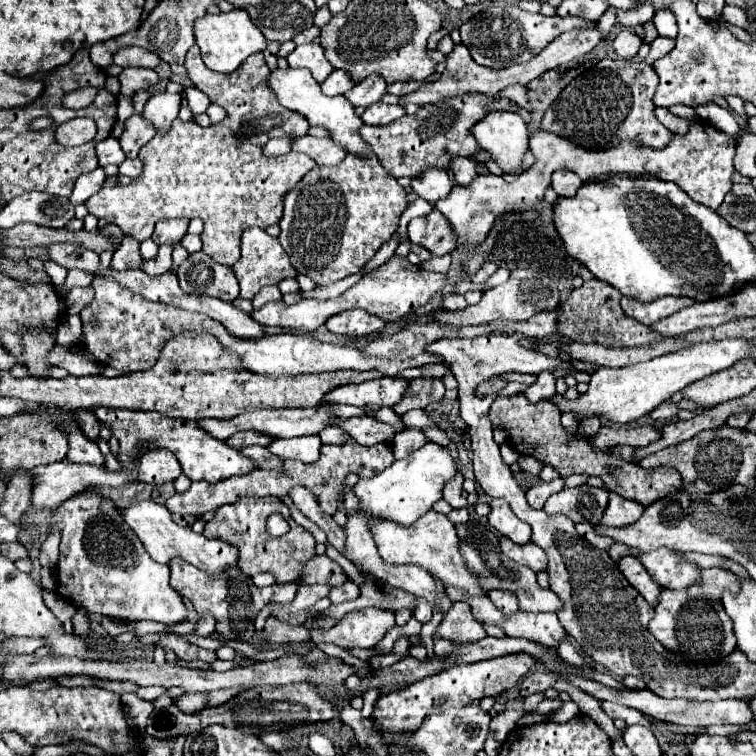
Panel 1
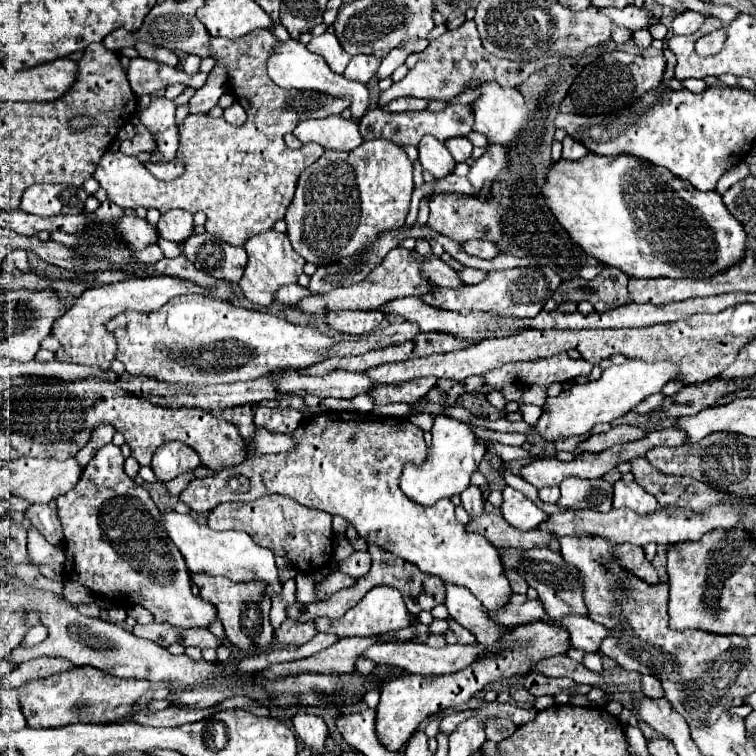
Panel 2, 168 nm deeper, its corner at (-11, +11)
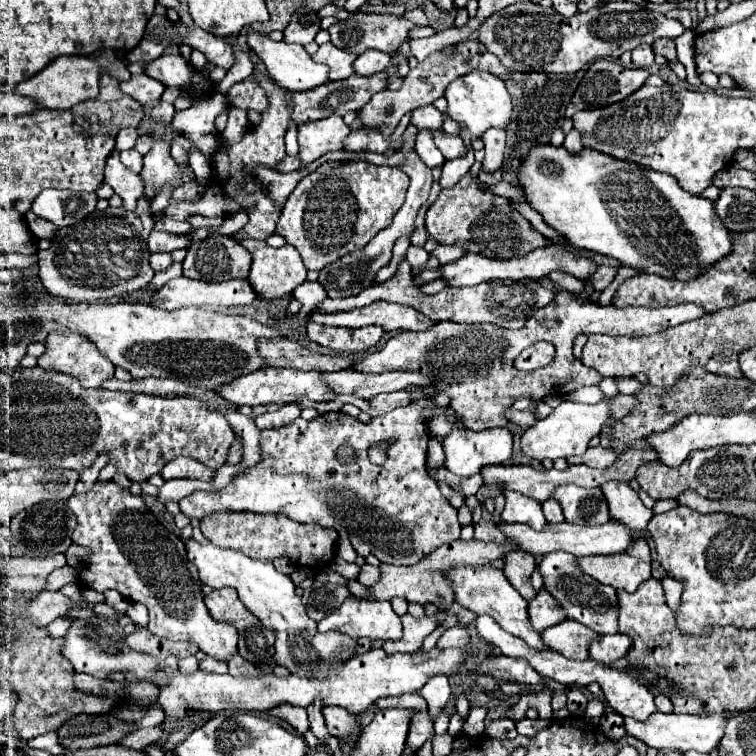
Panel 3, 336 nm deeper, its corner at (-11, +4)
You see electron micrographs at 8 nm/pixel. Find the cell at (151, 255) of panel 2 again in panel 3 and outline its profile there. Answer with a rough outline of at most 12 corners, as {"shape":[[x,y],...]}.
{"shape":[[154,253],[150,265],[154,271],[164,271],[172,265],[170,253]]}

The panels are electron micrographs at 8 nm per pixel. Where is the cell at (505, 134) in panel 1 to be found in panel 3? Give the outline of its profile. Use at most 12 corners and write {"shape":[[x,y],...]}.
{"shape":[[486,71],[452,81],[446,113],[470,147],[508,129],[514,105]]}

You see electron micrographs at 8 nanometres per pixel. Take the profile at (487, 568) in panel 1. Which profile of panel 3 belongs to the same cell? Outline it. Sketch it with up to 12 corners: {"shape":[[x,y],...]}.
{"shape":[[552,551],[538,571],[566,619],[600,635],[618,629],[616,589]]}

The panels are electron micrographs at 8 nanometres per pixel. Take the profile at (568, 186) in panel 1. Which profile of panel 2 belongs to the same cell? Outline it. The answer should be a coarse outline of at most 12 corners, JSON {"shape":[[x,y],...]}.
{"shape":[[572,136],[562,140],[562,158],[580,160],[588,154],[584,144]]}

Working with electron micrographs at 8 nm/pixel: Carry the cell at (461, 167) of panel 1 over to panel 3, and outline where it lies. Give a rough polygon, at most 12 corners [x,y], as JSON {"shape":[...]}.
{"shape":[[434,133],[436,147],[446,159],[466,155],[458,135]]}

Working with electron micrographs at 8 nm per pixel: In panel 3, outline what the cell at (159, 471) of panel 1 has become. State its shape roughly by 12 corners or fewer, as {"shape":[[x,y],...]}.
{"shape":[[190,457],[168,461],[162,479],[208,481],[214,469]]}

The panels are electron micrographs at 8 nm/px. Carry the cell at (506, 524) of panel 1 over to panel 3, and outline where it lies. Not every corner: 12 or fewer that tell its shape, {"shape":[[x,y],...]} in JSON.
{"shape":[[504,491],[504,523],[540,531],[548,523],[540,501]]}

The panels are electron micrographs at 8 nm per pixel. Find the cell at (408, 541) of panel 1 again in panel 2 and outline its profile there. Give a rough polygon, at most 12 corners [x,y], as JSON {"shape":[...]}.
{"shape":[[304,416],[296,446],[180,500],[282,494],[346,518],[486,610],[512,596],[498,550],[444,498],[398,486],[426,458],[408,418]]}

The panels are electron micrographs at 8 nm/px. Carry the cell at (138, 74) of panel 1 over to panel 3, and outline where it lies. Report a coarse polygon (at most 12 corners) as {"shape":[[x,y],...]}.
{"shape":[[146,73],[122,81],[120,89],[138,103],[158,101],[164,85]]}

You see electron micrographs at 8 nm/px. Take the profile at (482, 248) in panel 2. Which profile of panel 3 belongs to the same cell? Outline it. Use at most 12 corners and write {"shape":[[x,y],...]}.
{"shape":[[440,245],[436,255],[442,265],[454,263],[466,251],[456,245]]}

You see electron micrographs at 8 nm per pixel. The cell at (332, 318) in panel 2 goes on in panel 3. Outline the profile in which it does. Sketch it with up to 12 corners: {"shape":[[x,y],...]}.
{"shape":[[308,321],[308,339],[338,353],[376,345],[382,327],[328,327]]}

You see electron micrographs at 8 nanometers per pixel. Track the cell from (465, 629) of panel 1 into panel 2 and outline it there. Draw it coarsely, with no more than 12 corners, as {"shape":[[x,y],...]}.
{"shape":[[514,594],[502,610],[490,612],[504,626],[544,618],[538,598]]}

